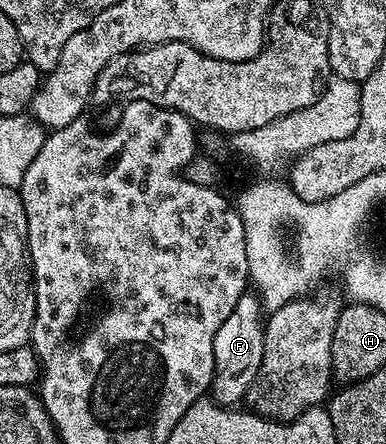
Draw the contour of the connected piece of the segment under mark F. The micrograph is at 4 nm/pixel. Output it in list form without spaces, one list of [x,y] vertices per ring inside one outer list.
[[[245,294],[238,298],[238,306],[230,310],[230,318],[218,326],[218,334],[214,334],[214,374],[212,375],[211,399],[221,406],[236,406],[239,400],[247,397],[254,378],[258,378],[258,370],[262,366],[264,353],[264,326],[266,312],[255,294]]]

